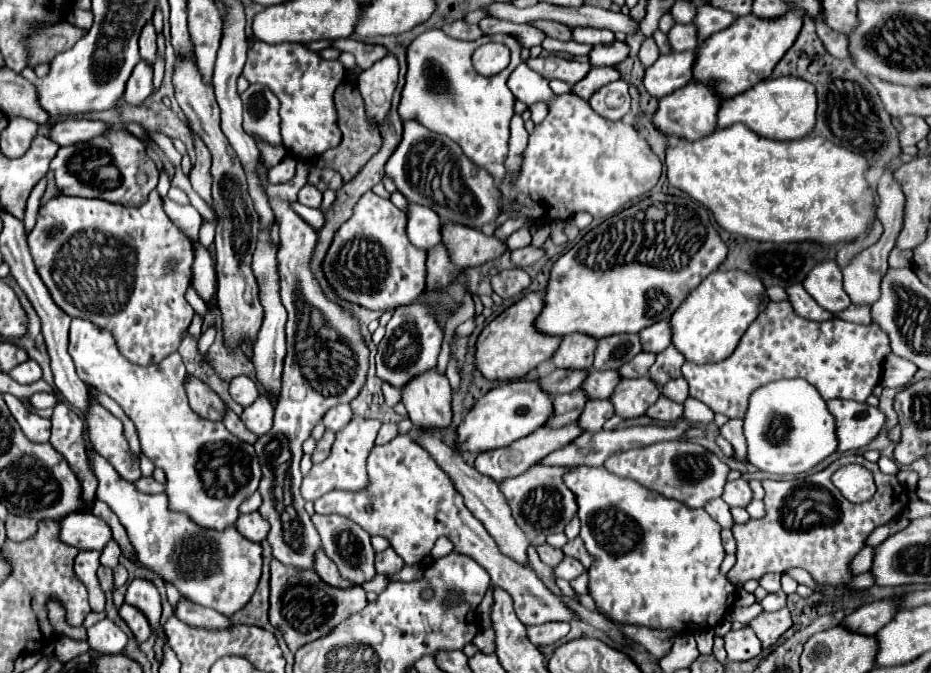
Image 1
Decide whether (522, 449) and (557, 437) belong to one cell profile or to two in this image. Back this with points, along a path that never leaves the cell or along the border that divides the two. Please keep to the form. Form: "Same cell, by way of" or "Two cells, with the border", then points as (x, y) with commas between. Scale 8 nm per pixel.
Same cell, by way of (539, 440)

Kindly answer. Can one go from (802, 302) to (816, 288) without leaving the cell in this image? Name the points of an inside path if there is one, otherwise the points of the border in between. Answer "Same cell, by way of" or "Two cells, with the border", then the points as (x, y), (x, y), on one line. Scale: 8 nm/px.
Two cells, with the border (802, 283), (807, 294), (819, 306), (835, 315)

